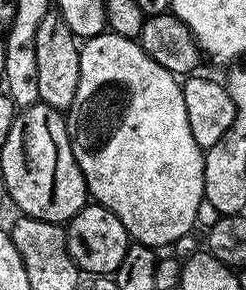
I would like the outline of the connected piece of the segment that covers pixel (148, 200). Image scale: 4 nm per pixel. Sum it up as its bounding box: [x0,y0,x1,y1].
[66,30,205,250]

